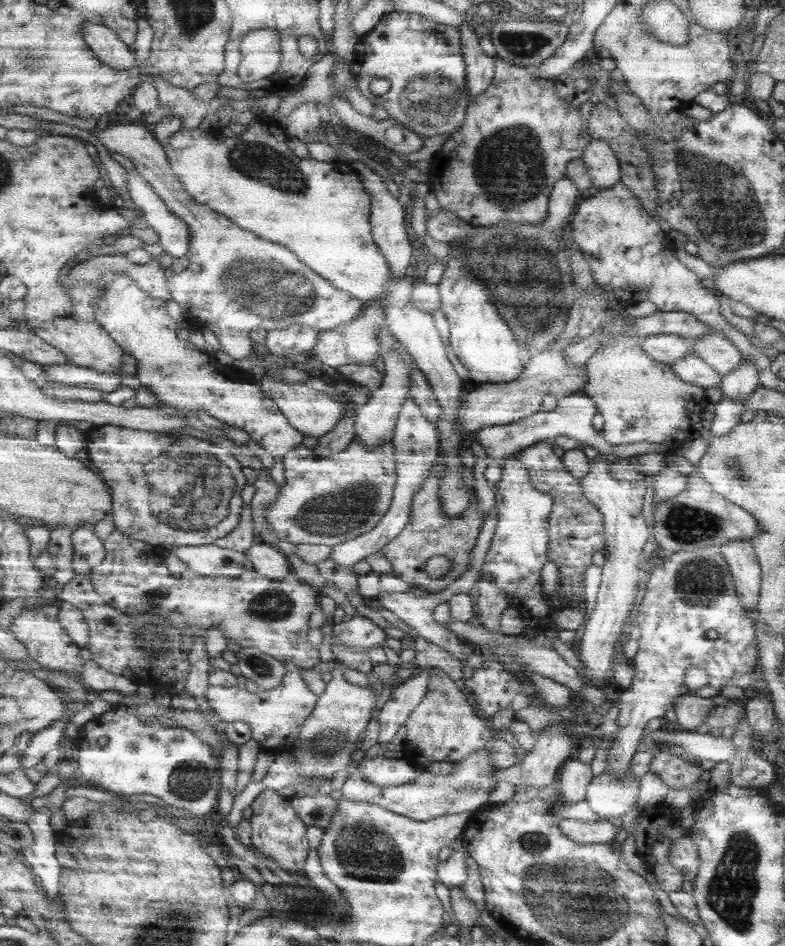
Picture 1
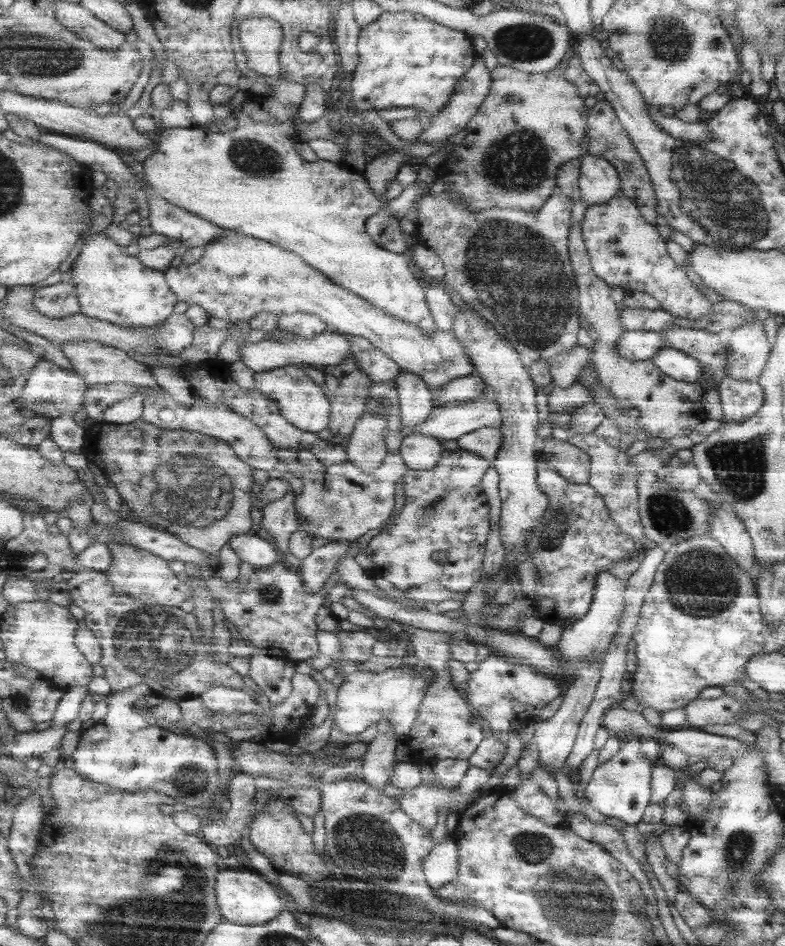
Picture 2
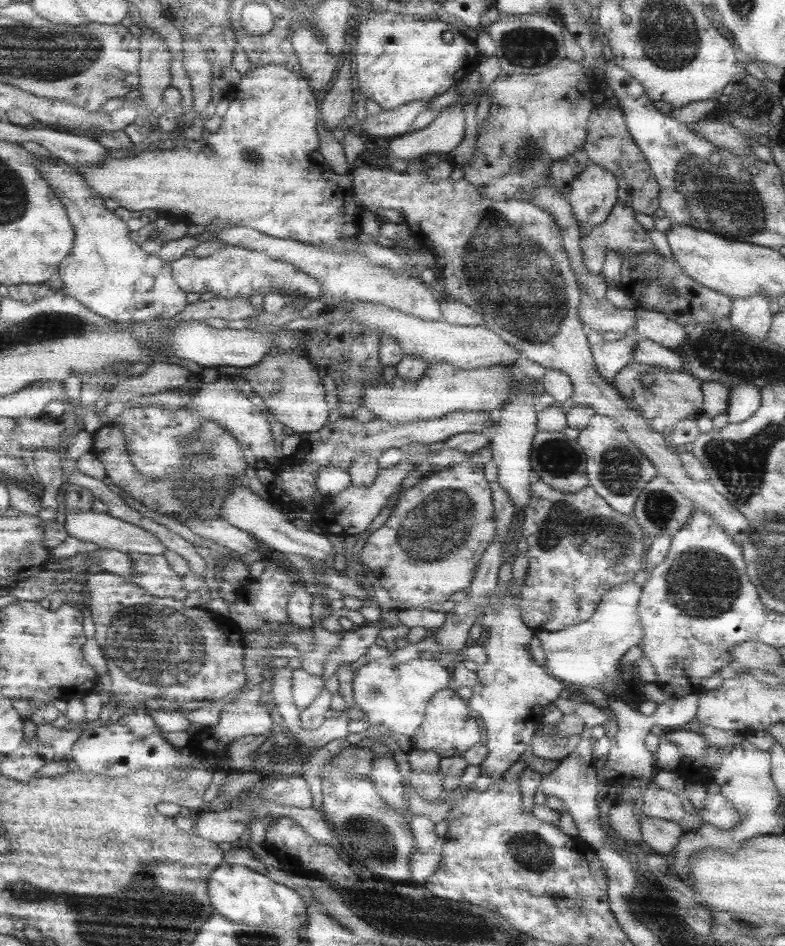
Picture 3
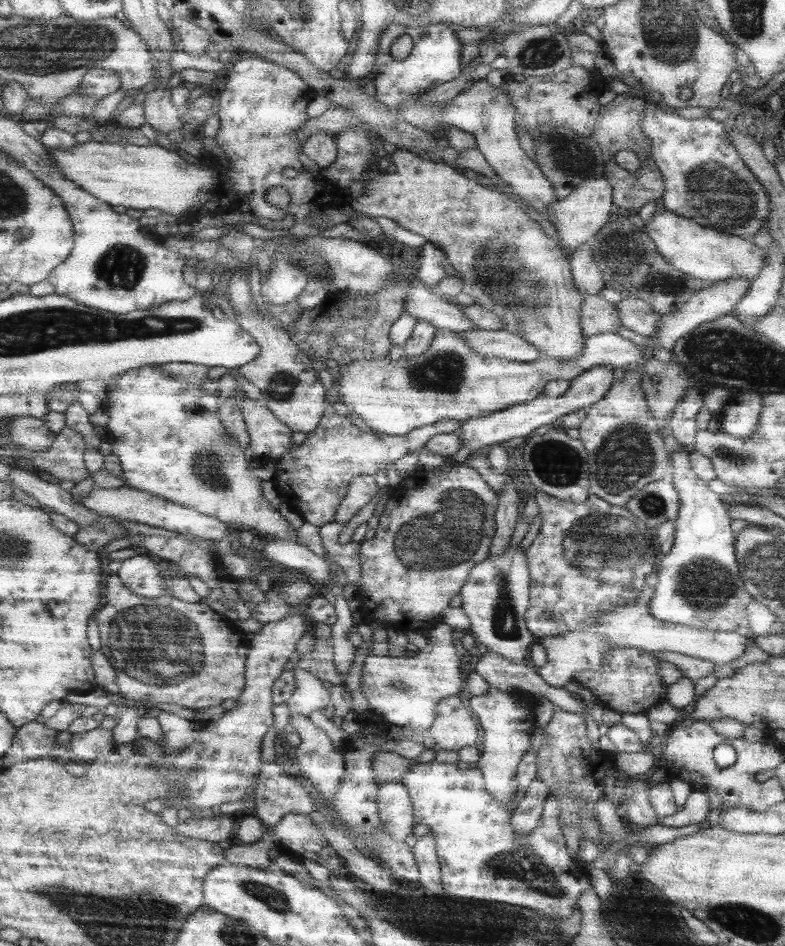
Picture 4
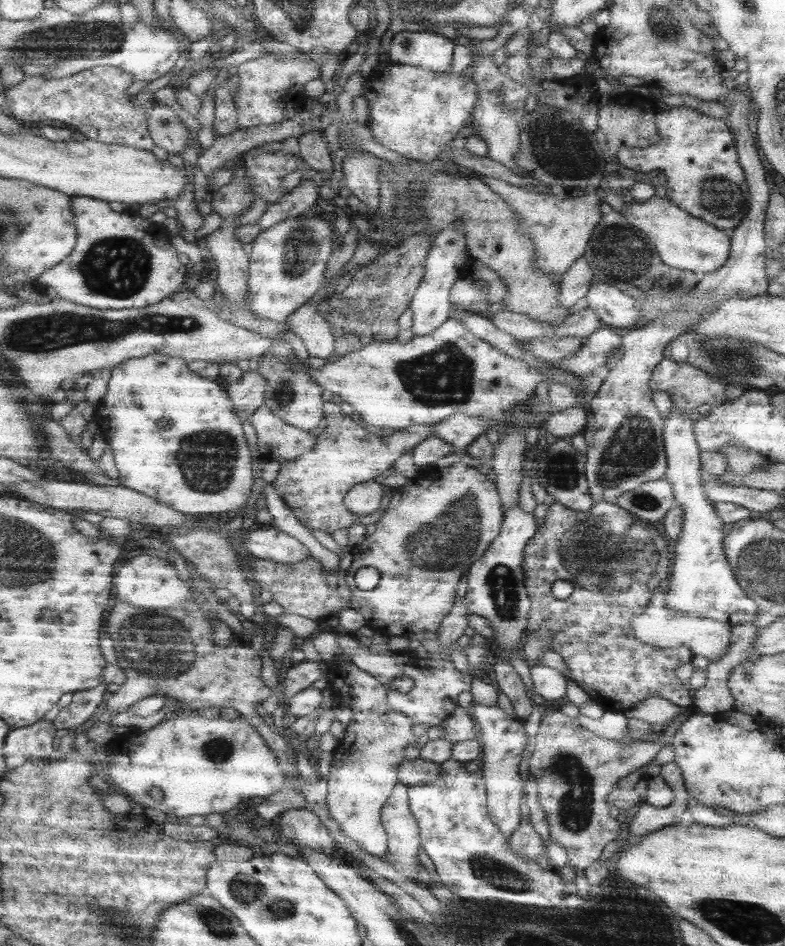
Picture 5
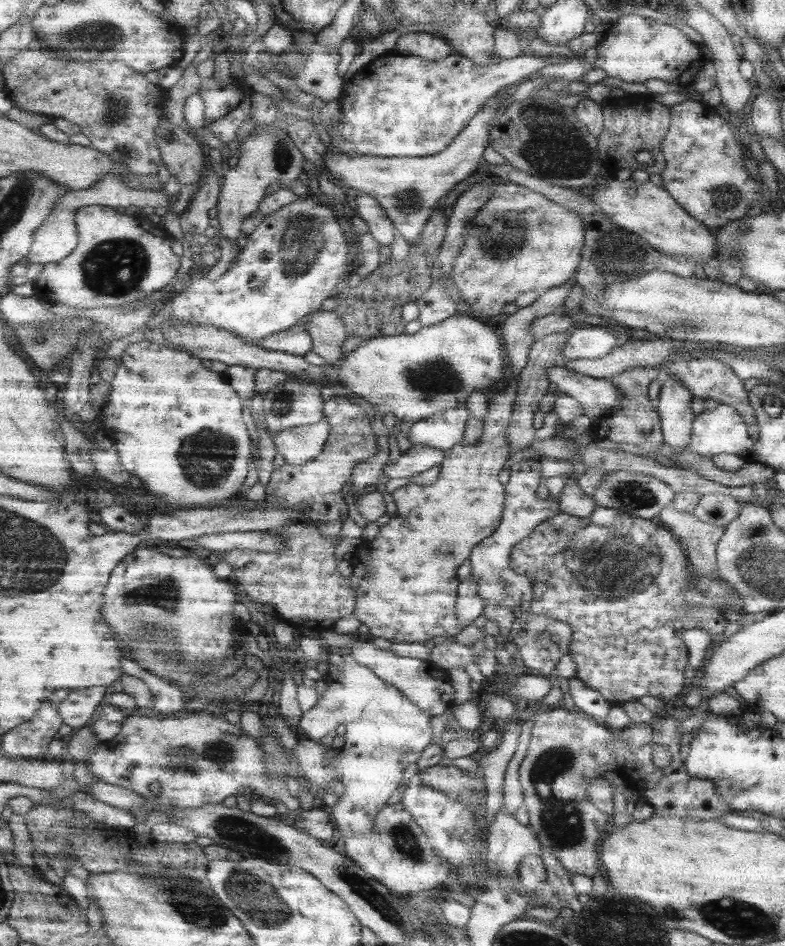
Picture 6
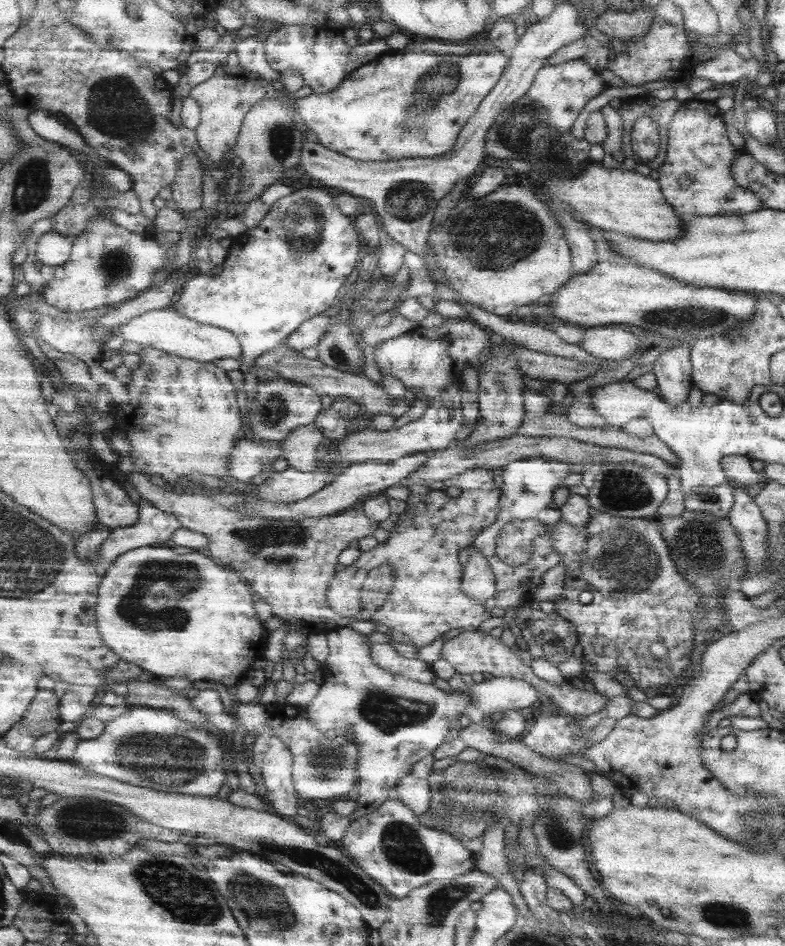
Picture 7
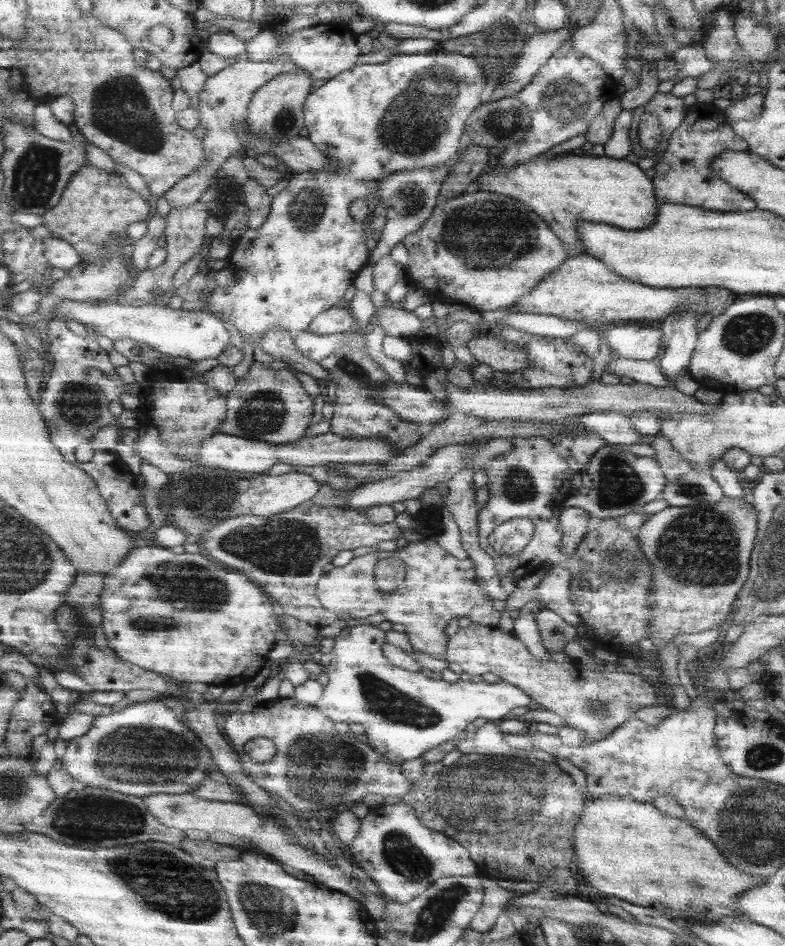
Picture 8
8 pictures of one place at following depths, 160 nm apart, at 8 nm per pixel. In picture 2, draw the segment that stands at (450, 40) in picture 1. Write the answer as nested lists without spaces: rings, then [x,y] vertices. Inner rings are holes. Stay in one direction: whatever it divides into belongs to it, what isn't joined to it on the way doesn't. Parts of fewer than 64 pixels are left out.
[[[384,11],[375,22],[362,28],[358,53],[360,59],[353,72],[351,106],[360,112],[387,110],[393,107],[417,109],[421,126],[449,105],[460,80],[480,57],[473,48],[471,35],[439,24],[438,21],[429,20],[422,14],[405,11]]]

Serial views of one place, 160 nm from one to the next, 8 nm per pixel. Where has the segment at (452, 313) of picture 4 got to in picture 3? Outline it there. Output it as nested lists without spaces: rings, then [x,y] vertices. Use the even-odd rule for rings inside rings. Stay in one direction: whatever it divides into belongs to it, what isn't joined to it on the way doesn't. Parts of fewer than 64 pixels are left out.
[[[237,225],[219,230],[213,239],[228,246],[265,252],[273,258],[294,264],[300,271],[315,277],[322,284],[323,301],[331,306],[340,304],[341,301],[365,301],[400,310],[421,320],[442,319],[441,293],[437,287],[410,277],[409,272],[394,272],[390,268],[377,266],[366,256],[345,255],[343,251],[321,249],[293,239],[273,238],[254,228]]]

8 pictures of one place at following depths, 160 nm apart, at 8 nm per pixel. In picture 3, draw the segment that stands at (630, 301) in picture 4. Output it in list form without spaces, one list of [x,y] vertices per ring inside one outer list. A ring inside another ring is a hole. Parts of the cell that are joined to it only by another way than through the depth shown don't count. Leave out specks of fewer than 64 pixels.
[[[637,309],[634,313],[634,331],[638,338],[656,342],[676,351],[685,342],[687,333],[683,327],[669,320],[663,312]]]

